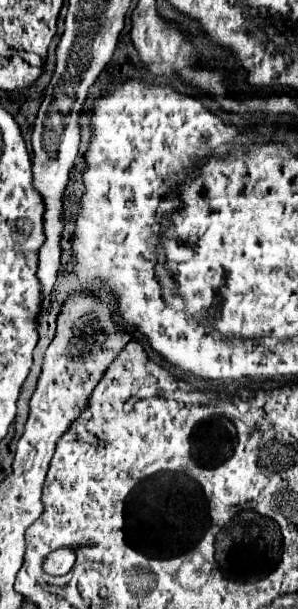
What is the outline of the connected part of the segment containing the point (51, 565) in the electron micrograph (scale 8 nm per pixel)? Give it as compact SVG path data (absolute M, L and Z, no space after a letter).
M61 547L51 552L43 562L43 571L54 576L62 576L71 571L75 565L77 551L73 547Z

